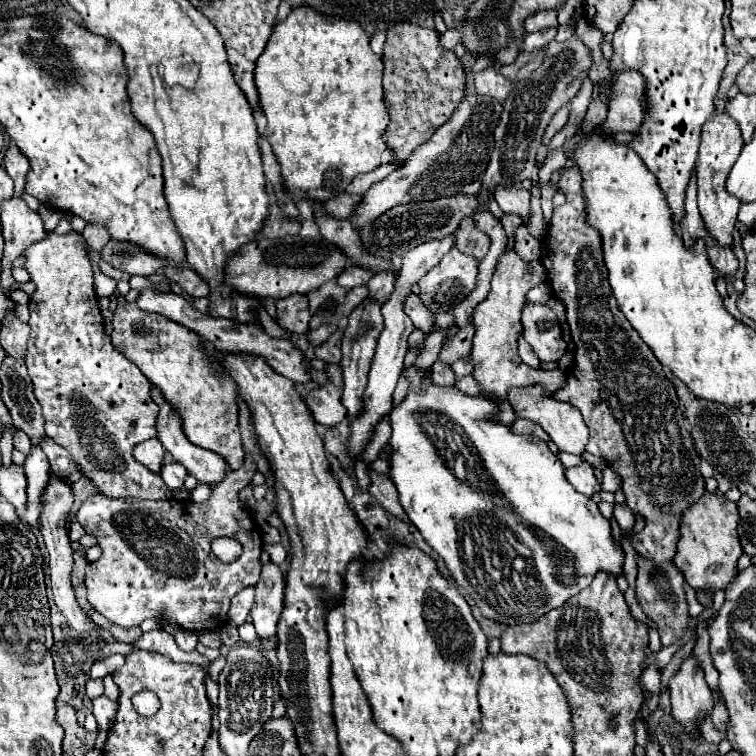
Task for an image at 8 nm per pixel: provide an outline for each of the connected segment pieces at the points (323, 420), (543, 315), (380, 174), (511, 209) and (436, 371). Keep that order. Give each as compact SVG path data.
M327 366L325 374L327 374L327 382L321 388L311 390L305 398L305 404L309 406L317 424L331 428L345 418L347 410L341 404L341 392L343 392L341 368Z
M527 304L523 308L523 338L529 342L541 362L557 362L567 344L561 338L561 328L555 312L547 304Z
M389 162L389 164L385 164L385 166L375 168L373 172L359 174L348 185L345 192L349 194L363 194L372 184L383 180L383 178L385 178L389 172L393 172L393 170L395 170L395 164Z
M511 186L511 188L501 188L493 194L493 198L497 200L499 208L505 214L515 214L519 218L523 218L523 222L529 222L531 216L531 192L525 190L523 186Z
M435 362L433 366L431 366L431 370L433 370L433 374L431 374L431 378L433 378L433 382L435 384L439 384L439 386L451 386L457 378L455 378L455 374L453 374L453 368L449 366L449 364L445 364L445 362Z

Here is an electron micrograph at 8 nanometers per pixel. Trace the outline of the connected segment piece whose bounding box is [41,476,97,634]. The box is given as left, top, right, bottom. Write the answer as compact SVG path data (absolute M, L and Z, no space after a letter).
M49 476L49 488L45 488L45 496L41 496L43 500L43 512L41 512L41 534L45 540L45 546L49 550L49 576L51 576L51 588L53 588L53 596L55 596L55 604L61 610L61 614L69 620L69 624L77 630L77 632L87 632L91 634L93 628L97 628L81 610L81 606L75 600L73 594L73 586L71 586L71 570L73 570L73 548L71 548L71 540L69 540L69 532L67 532L67 516L71 512L73 506L73 492L69 488L67 482L57 480L57 476Z

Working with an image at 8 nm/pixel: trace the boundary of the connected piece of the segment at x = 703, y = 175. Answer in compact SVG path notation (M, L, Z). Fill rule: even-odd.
M715 110L715 114L705 122L703 134L701 134L701 146L699 146L699 158L697 158L697 186L699 186L697 202L699 202L699 212L705 220L707 230L721 246L729 246L733 242L733 228L737 222L739 206L741 206L741 202L737 202L737 198L727 192L725 180L737 156L741 154L743 144L745 142L741 140L741 128L737 128L737 122L729 120L725 112Z

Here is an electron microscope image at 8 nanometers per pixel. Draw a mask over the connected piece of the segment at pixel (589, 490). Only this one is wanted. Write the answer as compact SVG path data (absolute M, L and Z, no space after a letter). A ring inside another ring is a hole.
M589 464L567 468L565 478L577 492L583 492L585 496L593 496L595 492L601 490L601 484L597 482L597 478L593 474L593 466L589 466Z

